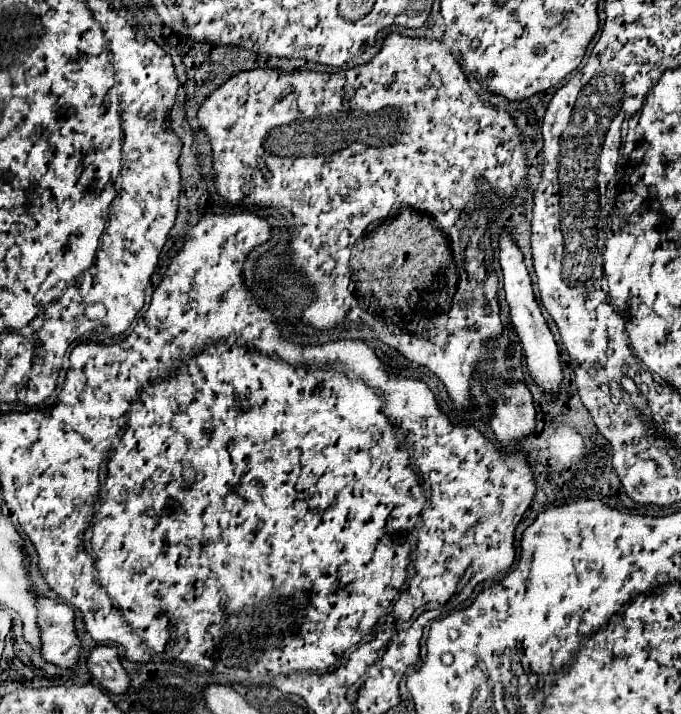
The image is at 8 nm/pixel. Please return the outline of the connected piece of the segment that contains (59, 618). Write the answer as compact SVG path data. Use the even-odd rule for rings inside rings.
M35 596L37 628L41 634L41 656L61 668L75 668L81 642L75 636L73 608L51 598Z

